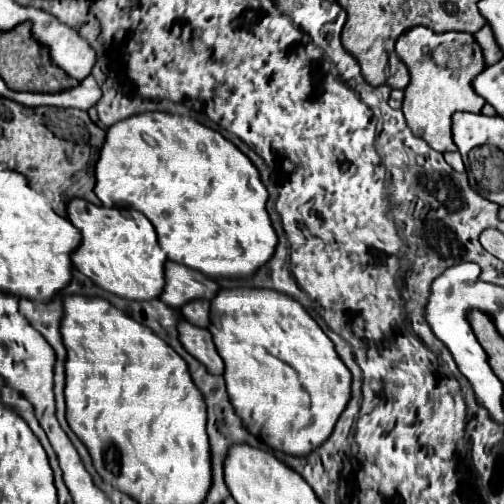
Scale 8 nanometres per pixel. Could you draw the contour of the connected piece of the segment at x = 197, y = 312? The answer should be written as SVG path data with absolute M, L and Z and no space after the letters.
M206 299L186 303L186 307L182 307L180 311L182 311L182 317L196 327L208 327L210 325L210 303L206 303Z

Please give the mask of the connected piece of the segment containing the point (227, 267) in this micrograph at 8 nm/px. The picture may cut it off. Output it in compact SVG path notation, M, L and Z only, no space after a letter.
M142 113L142 115L132 115L130 119L124 119L122 123L116 123L114 127L110 127L106 131L106 143L102 145L100 159L96 163L96 187L94 187L94 191L96 191L96 195L98 195L98 199L102 201L104 207L126 207L126 209L136 209L136 211L144 213L150 219L150 223L154 225L154 229L158 233L158 243L160 243L160 247L164 249L164 253L168 255L170 261L176 261L180 265L202 271L204 275L210 275L212 279L256 275L258 269L274 257L274 251L276 251L276 245L278 245L276 229L272 227L272 219L266 211L268 191L266 191L254 163L234 143L224 139L218 131L200 125L198 121L194 121L190 117L178 117L178 115L170 115L170 113Z

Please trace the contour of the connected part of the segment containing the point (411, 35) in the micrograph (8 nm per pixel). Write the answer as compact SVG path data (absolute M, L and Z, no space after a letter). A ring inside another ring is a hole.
M414 27L396 41L396 53L406 63L412 77L410 85L404 89L404 103L402 103L402 111L412 133L422 137L432 149L440 153L458 151L452 141L452 115L456 111L480 113L480 109L486 103L482 97L476 95L472 87L476 75L480 75L486 69L480 45L470 33L464 31L434 33L428 27ZM464 45L470 45L472 49L472 59L468 65L460 65L458 61L466 53Z

